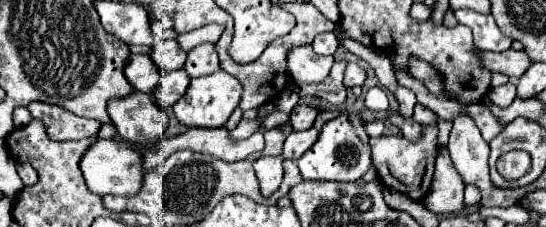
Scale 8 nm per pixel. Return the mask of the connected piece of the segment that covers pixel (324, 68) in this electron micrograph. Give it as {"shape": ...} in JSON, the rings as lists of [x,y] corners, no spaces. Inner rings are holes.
{"shape":[[[300,45],[288,51],[288,71],[292,79],[300,83],[320,83],[328,77],[330,67],[334,65],[332,57],[320,57],[314,53],[312,45]]]}

